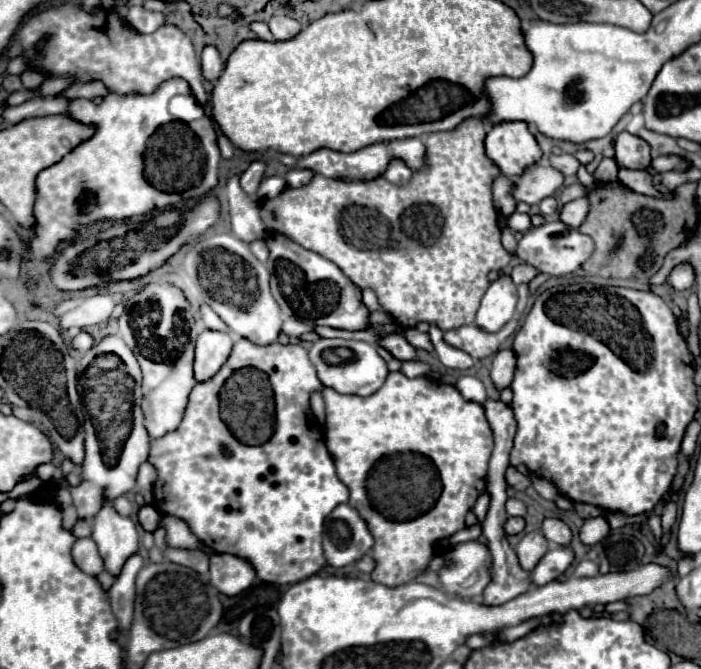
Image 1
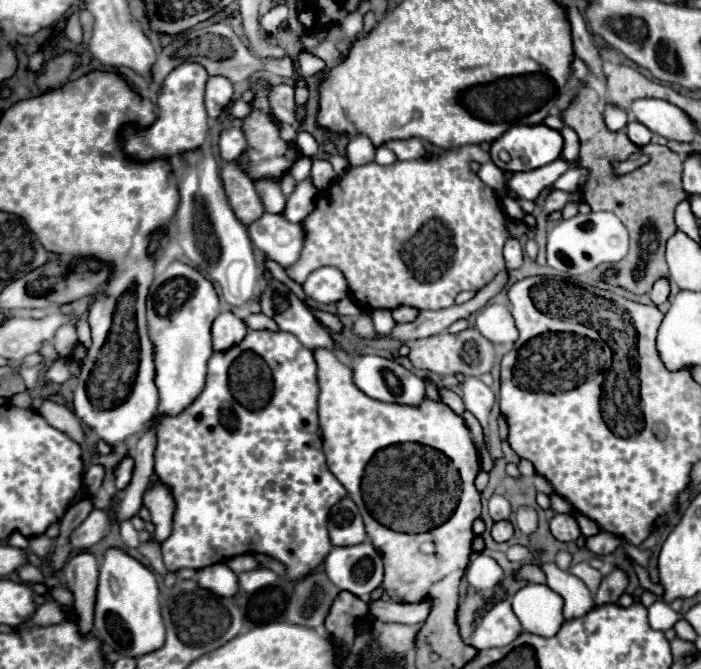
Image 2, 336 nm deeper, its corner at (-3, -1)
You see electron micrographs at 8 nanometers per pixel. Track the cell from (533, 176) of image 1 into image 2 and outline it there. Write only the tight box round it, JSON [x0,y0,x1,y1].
[544,190,580,214]

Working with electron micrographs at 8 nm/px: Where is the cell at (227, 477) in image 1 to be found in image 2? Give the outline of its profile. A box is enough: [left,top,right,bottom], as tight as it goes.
[154,330,348,580]

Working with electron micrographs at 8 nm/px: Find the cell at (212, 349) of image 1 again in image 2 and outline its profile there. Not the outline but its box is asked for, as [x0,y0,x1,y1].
[212,312,246,352]

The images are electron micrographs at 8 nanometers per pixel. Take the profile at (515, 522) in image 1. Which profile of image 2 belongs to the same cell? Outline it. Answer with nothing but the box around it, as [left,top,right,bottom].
[492,522,514,542]

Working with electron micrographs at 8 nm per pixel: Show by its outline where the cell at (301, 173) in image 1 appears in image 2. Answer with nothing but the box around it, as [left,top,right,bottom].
[310,160,336,190]

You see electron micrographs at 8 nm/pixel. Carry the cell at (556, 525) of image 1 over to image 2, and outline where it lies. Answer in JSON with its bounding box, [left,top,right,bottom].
[550,514,582,542]

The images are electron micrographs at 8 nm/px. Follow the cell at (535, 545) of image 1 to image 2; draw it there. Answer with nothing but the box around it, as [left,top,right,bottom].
[516,506,538,536]

